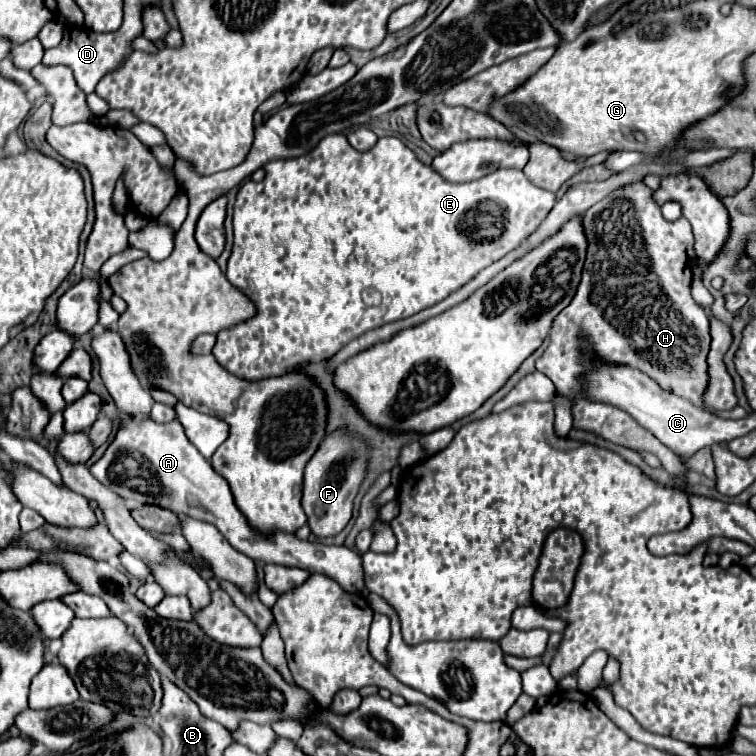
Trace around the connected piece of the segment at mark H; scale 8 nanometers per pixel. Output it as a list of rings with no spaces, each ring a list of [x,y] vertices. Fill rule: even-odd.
[[[638,181],[638,183],[634,183],[634,185],[626,185],[626,187],[622,187],[622,189],[618,189],[618,191],[614,191],[614,193],[610,193],[604,201],[600,201],[600,203],[596,203],[594,207],[590,207],[586,213],[584,213],[584,227],[586,227],[586,237],[588,237],[588,257],[586,257],[586,265],[584,265],[584,271],[582,271],[582,281],[580,281],[580,285],[578,285],[578,291],[576,291],[576,295],[574,295],[574,299],[572,299],[572,303],[566,307],[566,309],[562,309],[560,311],[560,315],[554,319],[554,323],[552,323],[552,329],[550,329],[550,345],[548,345],[548,349],[542,353],[542,357],[536,361],[536,369],[540,369],[540,373],[544,373],[546,377],[550,377],[552,379],[552,383],[556,385],[556,393],[558,395],[562,395],[562,397],[568,397],[570,401],[572,401],[572,417],[574,417],[574,427],[576,429],[582,429],[582,431],[590,431],[590,433],[594,433],[594,435],[598,435],[598,437],[604,437],[606,441],[612,441],[612,443],[616,443],[616,445],[624,445],[624,447],[630,447],[630,449],[642,449],[642,451],[650,451],[650,453],[654,453],[658,459],[660,459],[660,463],[662,463],[662,467],[673,477],[682,477],[687,469],[684,464],[680,461],[677,455],[667,447],[664,447],[658,439],[654,439],[654,435],[650,433],[650,431],[646,431],[642,425],[638,425],[636,423],[636,419],[634,417],[630,417],[626,411],[622,411],[622,409],[618,409],[618,407],[612,407],[612,405],[606,405],[606,403],[602,403],[602,401],[590,401],[586,395],[584,395],[584,389],[582,389],[582,377],[586,375],[586,365],[584,365],[584,353],[588,355],[588,357],[592,357],[592,359],[596,359],[596,361],[604,361],[604,363],[614,363],[614,365],[628,365],[628,367],[634,367],[634,369],[638,369],[638,371],[642,371],[642,373],[646,373],[648,377],[652,377],[662,389],[666,389],[666,391],[672,391],[674,395],[678,395],[678,397],[682,397],[682,399],[686,399],[686,401],[690,401],[690,403],[694,403],[696,407],[700,407],[700,409],[704,409],[704,411],[710,411],[710,409],[706,409],[706,405],[702,403],[702,395],[704,395],[704,391],[706,391],[706,383],[708,383],[708,363],[706,363],[706,355],[708,355],[708,351],[710,351],[710,329],[708,329],[708,315],[706,315],[706,311],[692,299],[692,295],[690,295],[690,279],[686,279],[684,277],[684,267],[686,267],[686,263],[688,263],[688,251],[690,253],[694,253],[692,251],[692,241],[694,241],[694,235],[692,235],[692,227],[690,227],[690,223],[686,221],[686,219],[678,219],[678,221],[666,221],[664,217],[662,217],[662,213],[660,213],[660,207],[654,203],[654,199],[652,199],[652,191],[642,183],[642,181]],[[640,265],[650,265],[650,271],[644,271],[644,275],[642,275],[642,271],[640,271]],[[582,341],[586,341],[588,343],[588,351],[582,351],[580,349],[580,343]]]

